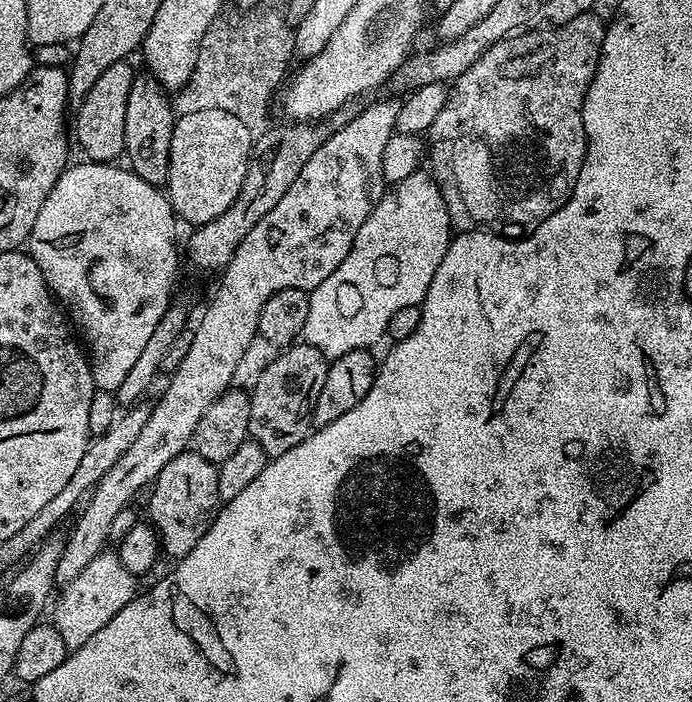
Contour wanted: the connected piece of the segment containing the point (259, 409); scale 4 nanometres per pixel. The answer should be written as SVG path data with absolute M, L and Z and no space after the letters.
M293 342L283 349L281 356L276 356L260 372L256 385L250 388L250 422L248 434L251 440L258 442L268 457L281 456L286 450L294 450L298 442L302 442L313 431L312 415L318 402L318 394L322 394L322 385L326 382L330 361L314 346L303 342Z

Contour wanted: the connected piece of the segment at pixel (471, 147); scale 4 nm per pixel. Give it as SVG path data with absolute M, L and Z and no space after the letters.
M584 12L578 18L565 24L515 33L507 36L505 40L494 42L494 46L490 46L490 50L486 50L486 54L482 54L482 58L475 60L454 82L454 87L449 91L446 106L442 106L442 114L434 118L434 123L436 132L448 132L448 140L452 140L452 152L456 152L456 176L460 176L460 188L464 188L464 200L468 200L468 208L472 208L472 212L476 212L480 220L492 220L496 226L505 224L509 229L515 225L528 224L533 229L546 218L550 218L550 214L557 212L570 198L578 182L578 174L582 170L588 145L582 122L582 106L600 61L605 27L605 21L600 21L596 14Z

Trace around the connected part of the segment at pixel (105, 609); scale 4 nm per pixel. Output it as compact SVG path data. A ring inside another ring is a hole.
M100 551L72 582L59 589L54 600L54 623L58 634L62 634L70 650L75 650L82 646L82 642L90 642L90 638L94 638L94 634L98 634L98 630L102 630L102 626L106 626L106 622L110 622L110 618L114 618L114 614L118 614L118 610L122 610L122 606L129 604L137 594L137 577L122 566L119 551Z

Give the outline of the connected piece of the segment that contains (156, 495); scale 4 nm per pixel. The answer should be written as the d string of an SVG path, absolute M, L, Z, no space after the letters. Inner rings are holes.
M185 450L158 474L158 478L150 485L152 497L148 500L148 512L161 541L162 552L166 557L179 558L190 554L194 546L198 546L198 538L210 530L217 512L222 507L218 494L218 468L206 458L202 458L195 450Z

